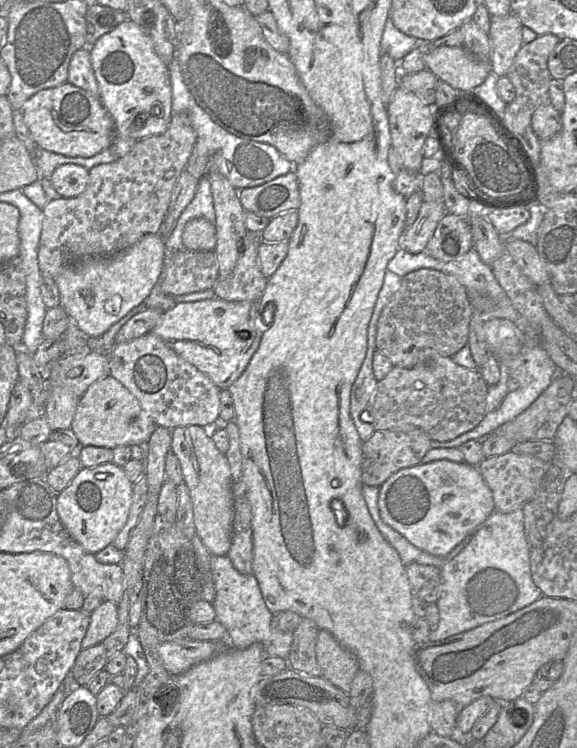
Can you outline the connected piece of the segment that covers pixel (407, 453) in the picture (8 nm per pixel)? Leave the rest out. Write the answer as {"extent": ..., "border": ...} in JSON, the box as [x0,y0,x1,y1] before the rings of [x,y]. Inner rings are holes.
{"extent":[362,429,431,487],"border":[[[421,429],[375,430],[371,437],[362,443],[362,484],[380,487],[400,469],[420,464],[431,448],[430,437]]]}

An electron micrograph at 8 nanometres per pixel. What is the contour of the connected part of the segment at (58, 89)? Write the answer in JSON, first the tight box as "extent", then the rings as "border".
{"extent":[22,82,115,157],"border":[[[69,82],[34,94],[22,114],[37,148],[67,157],[93,157],[110,148],[115,135],[114,123],[100,98]]]}

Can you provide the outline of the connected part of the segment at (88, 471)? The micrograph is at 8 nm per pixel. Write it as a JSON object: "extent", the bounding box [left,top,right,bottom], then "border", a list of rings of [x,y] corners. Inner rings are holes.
{"extent":[57,459,133,554],"border":[[[114,459],[83,463],[70,484],[58,494],[57,512],[70,535],[96,554],[113,543],[125,526],[133,499],[133,485],[124,464]]]}

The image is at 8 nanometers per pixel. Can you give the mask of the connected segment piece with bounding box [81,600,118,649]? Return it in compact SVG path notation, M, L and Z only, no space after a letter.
M104 600L91 614L86 635L82 640L83 649L97 645L111 635L118 624L118 605Z

